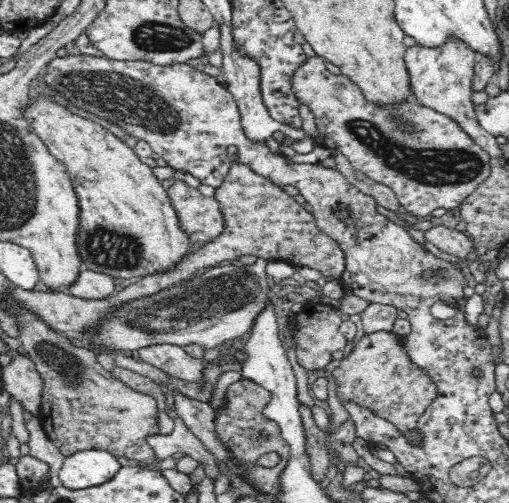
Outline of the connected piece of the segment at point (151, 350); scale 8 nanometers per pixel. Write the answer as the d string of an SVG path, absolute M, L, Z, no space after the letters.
M159 344L149 345L138 349L138 354L143 362L158 367L168 375L196 383L205 383L203 369L207 364L203 358L195 359L185 353L178 345Z

